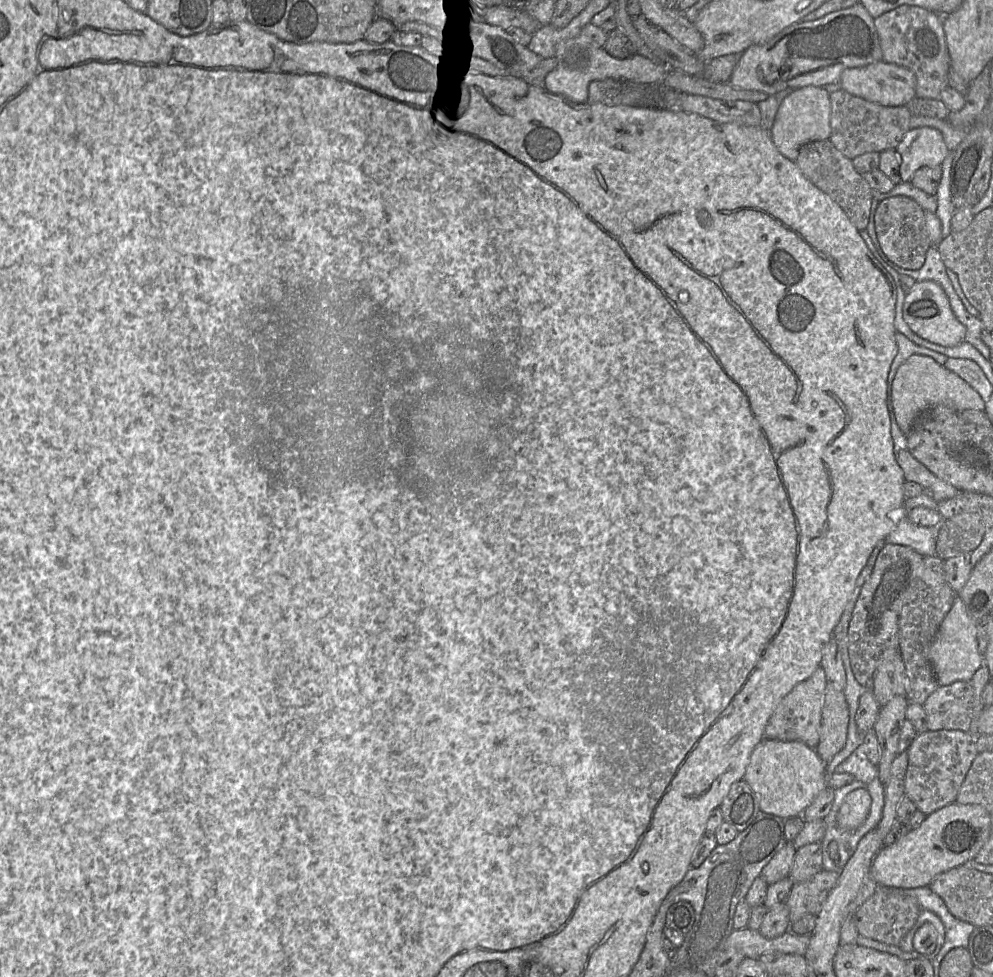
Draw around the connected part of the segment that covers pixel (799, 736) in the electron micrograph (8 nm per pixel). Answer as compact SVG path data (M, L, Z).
M818 667L808 679L798 683L780 701L765 727L764 737L784 742L799 741L816 749L820 738L822 705L826 686L825 671L822 667Z

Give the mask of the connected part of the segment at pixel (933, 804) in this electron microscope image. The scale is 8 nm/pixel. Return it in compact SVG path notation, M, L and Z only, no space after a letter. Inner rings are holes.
M938 730L919 733L907 749L908 767L905 777L905 795L917 810L926 816L955 803L960 787L977 751L975 737L960 730Z

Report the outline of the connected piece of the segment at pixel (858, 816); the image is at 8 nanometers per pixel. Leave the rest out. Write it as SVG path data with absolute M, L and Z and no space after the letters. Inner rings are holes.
M859 788L848 793L838 811L838 826L848 831L861 827L869 815L871 803L867 789Z

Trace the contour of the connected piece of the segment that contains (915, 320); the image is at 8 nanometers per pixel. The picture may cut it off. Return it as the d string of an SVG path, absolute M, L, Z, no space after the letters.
M932 280L916 282L905 295L903 318L914 333L930 342L951 347L965 341L966 327L953 313L942 287Z

